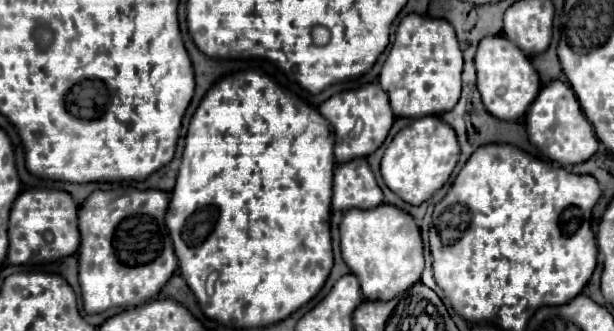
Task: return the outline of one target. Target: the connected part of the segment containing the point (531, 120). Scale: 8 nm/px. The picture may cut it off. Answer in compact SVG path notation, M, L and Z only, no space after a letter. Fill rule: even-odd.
M554 80L540 90L538 98L528 110L526 126L530 142L538 146L544 156L548 156L552 162L558 162L560 166L574 166L586 162L598 150L598 138L594 134L594 128L586 120L574 90L562 80Z

